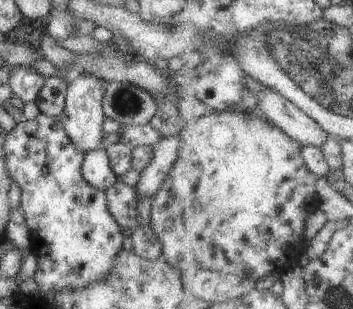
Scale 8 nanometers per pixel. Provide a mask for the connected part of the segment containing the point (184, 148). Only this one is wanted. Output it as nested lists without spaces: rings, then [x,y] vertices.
[[[241,105],[227,111],[198,111],[191,115],[190,121],[181,127],[178,134],[178,151],[175,162],[167,170],[166,177],[159,185],[157,192],[150,198],[150,214],[148,226],[157,235],[162,244],[161,258],[179,272],[186,270],[207,269],[222,273],[245,277],[247,279],[261,280],[267,276],[280,277],[289,269],[298,265],[299,256],[303,256],[308,249],[309,240],[306,236],[306,228],[309,215],[319,208],[319,200],[315,183],[319,179],[305,164],[302,155],[303,146],[283,129],[275,126],[258,111],[246,110]]]

